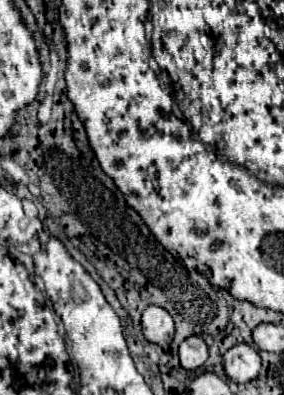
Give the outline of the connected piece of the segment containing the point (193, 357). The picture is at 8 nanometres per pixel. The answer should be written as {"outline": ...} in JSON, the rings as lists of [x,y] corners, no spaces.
{"outline":[[[194,334],[194,336],[188,336],[180,344],[178,354],[180,354],[182,368],[196,370],[196,368],[200,368],[206,362],[206,358],[208,358],[208,346],[206,346],[206,342],[204,342],[202,336]]]}

